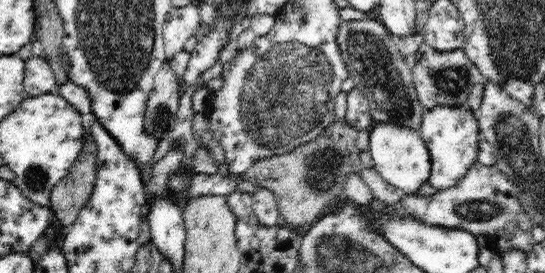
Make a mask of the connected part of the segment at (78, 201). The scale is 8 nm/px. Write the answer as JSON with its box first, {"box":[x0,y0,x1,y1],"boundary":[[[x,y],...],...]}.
{"box":[49,134,98,229],"boundary":[[[90,134],[86,136],[84,152],[75,162],[71,171],[49,194],[50,210],[55,214],[57,222],[68,229],[78,217],[79,211],[87,205],[94,192],[98,171],[98,149]]]}

